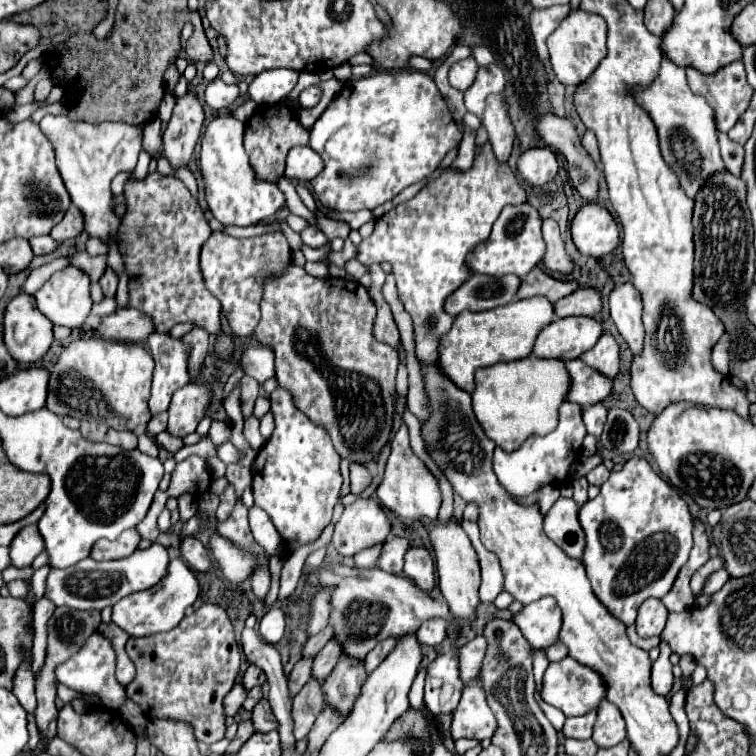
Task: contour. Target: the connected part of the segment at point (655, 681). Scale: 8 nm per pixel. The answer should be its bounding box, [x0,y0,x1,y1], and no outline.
[652,641,674,695]

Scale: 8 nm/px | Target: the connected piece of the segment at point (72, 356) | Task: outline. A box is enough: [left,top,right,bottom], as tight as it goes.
[46,337,152,431]

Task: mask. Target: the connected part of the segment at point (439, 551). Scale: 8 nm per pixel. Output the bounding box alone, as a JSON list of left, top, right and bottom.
[430,517,480,621]

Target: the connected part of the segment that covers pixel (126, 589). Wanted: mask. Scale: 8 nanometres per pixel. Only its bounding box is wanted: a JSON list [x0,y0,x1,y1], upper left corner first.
[44,543,168,611]

